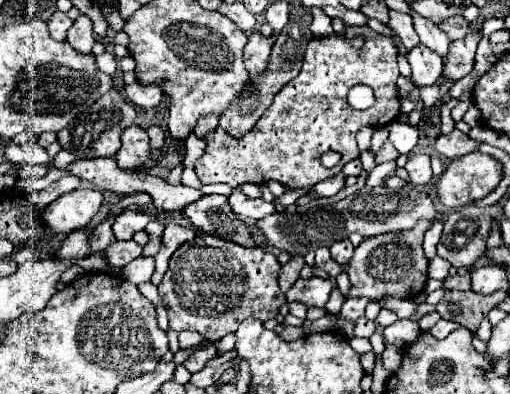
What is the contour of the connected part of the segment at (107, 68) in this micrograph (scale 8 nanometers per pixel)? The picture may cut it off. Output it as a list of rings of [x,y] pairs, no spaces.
[[[104,52],[104,54],[96,56],[96,66],[106,74],[114,74],[116,72],[116,56],[112,52]]]

